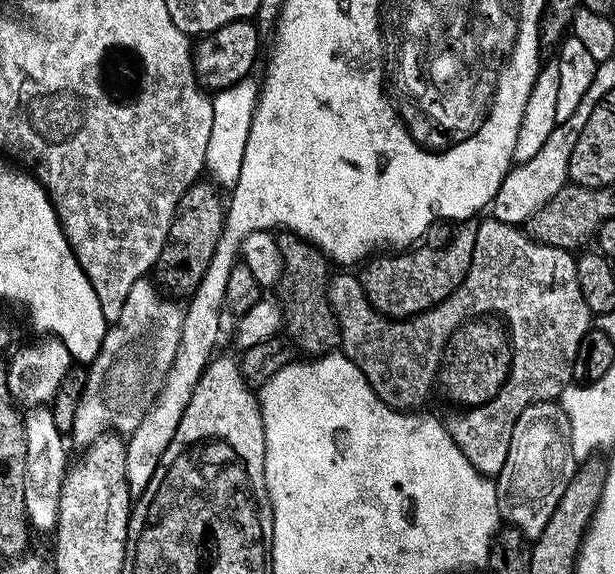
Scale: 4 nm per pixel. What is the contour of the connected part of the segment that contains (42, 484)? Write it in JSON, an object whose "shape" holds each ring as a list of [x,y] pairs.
{"shape":[[[50,407],[30,409],[26,413],[24,423],[27,446],[25,508],[28,523],[34,531],[50,533],[56,526],[57,514],[60,512],[61,490],[69,467],[67,450],[63,442],[65,438],[57,430]]]}

